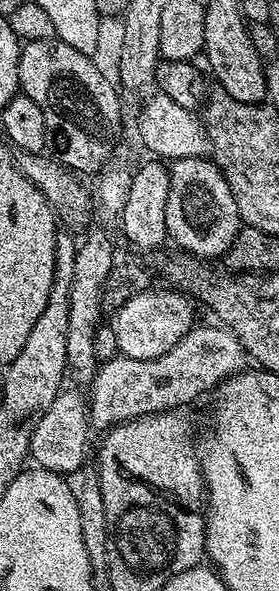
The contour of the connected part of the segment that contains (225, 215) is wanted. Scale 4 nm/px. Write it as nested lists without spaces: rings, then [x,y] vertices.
[[[199,157],[196,159],[175,159],[169,164],[170,168],[170,188],[168,189],[168,209],[166,210],[166,234],[171,240],[175,239],[180,246],[186,251],[191,251],[191,256],[197,257],[202,261],[214,261],[217,257],[222,257],[225,255],[226,251],[232,246],[234,238],[237,236],[239,228],[243,226],[242,219],[238,215],[238,210],[236,209],[236,197],[232,197],[232,189],[228,185],[226,176],[222,174],[221,167],[217,163],[211,161],[206,157]]]

